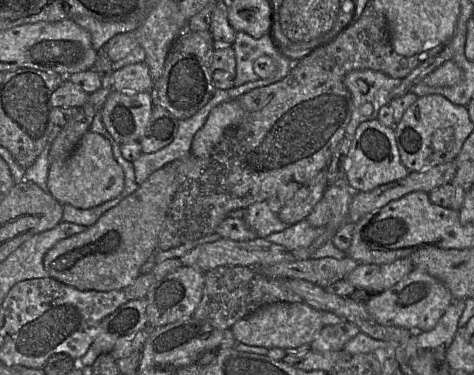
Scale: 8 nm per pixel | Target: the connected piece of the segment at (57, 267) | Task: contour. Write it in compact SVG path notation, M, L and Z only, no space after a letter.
M176 160L153 172L135 192L106 211L95 224L83 232L74 234L54 244L43 257L43 267L49 277L81 291L124 290L141 274L141 266L157 251L162 224L178 190L178 175L174 168Z

